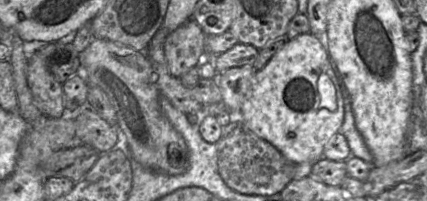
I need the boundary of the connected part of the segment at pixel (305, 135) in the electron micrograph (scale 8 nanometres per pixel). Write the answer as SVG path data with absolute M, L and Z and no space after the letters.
M310 32L287 39L268 63L255 72L249 96L243 102L238 117L293 164L319 160L327 144L340 132L344 121L341 87L319 39Z

